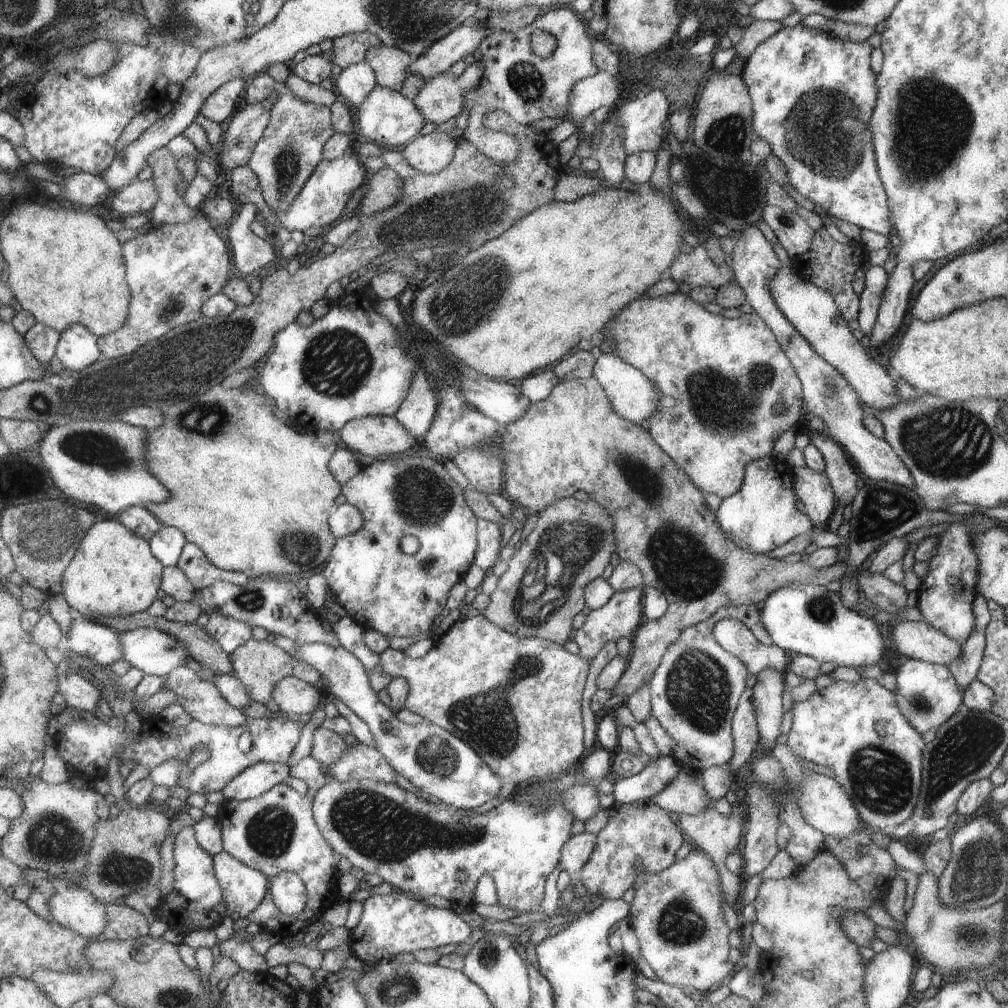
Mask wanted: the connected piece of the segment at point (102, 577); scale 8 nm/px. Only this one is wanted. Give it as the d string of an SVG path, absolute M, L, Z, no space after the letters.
M104 517L102 522L96 522L84 534L83 542L76 551L75 558L64 571L63 595L72 610L78 611L85 618L96 620L101 616L130 616L147 608L156 600L160 582L162 582L163 563L150 552L148 542L139 537L116 518Z

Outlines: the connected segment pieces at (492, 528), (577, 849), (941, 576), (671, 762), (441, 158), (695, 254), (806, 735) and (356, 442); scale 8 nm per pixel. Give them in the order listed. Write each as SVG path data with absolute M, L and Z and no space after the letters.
M478 519L478 554L475 555L474 564L490 573L492 566L499 561L501 542L501 527L496 523Z
M584 831L568 840L562 848L560 868L569 874L580 870L596 848L597 834Z
M979 513L972 515L975 515L975 518L966 522L949 524L948 530L937 538L938 554L928 563L928 574L926 578L921 579L921 584L917 589L917 607L924 616L923 620L962 645L971 638L976 624L973 615L973 600L978 595L975 587L978 578L978 557L973 546L973 538L994 527L994 521L996 521Z
M660 755L646 764L638 774L627 779L614 778L615 802L632 804L636 801L649 801L676 778L681 767L672 755Z
M432 131L417 136L404 148L403 156L415 169L423 173L439 173L454 156L458 140L444 132Z
M703 245L688 249L671 264L670 278L680 284L694 287L714 287L732 280L731 268L724 263L716 266Z
M861 678L856 683L838 681L831 686L826 686L826 688L817 690L804 702L794 702L792 709L794 714L792 718L792 727L785 737L785 744L792 749L792 752L795 752L802 759L805 758L818 765L821 764L832 768L835 772L836 780L838 780L842 787L847 791L848 796L851 796L852 800L854 800L859 815L871 831L876 830L892 835L892 831L896 829L899 824L910 819L911 816L915 814L915 806L916 803L918 803L919 792L922 791L924 740L922 740L920 732L918 732L918 730L916 730L916 728L914 728L914 726L912 726L902 714L898 706L898 701L894 700L894 696L892 696L890 690L886 690L884 686L878 684L876 679Z
M367 416L351 420L340 430L339 437L347 449L375 458L412 452L414 444L420 443L394 416Z

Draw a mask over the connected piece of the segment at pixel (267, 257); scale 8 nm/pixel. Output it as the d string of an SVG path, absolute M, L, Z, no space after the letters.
M252 203L238 204L235 218L228 224L232 254L239 276L257 275L265 267L277 265L274 248L264 239L251 233L250 224L258 207Z

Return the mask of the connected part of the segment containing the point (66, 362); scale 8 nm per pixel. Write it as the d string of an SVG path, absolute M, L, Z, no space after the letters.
M74 324L61 332L55 351L63 368L72 372L94 364L100 353L97 336L81 324Z

